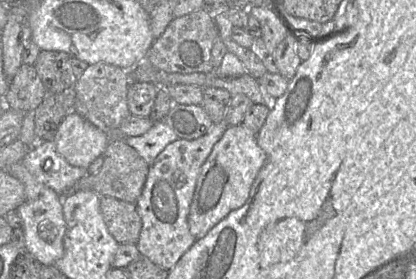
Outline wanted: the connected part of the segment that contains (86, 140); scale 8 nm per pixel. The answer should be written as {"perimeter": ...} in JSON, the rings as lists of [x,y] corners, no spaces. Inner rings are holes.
{"perimeter":[[[76,112],[68,113],[60,123],[54,140],[58,153],[72,166],[88,169],[92,162],[103,156],[109,137]]]}

